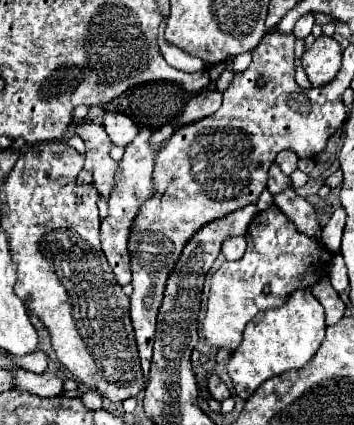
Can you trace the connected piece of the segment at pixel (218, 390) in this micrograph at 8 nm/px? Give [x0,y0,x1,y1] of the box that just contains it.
[207,374,231,402]

